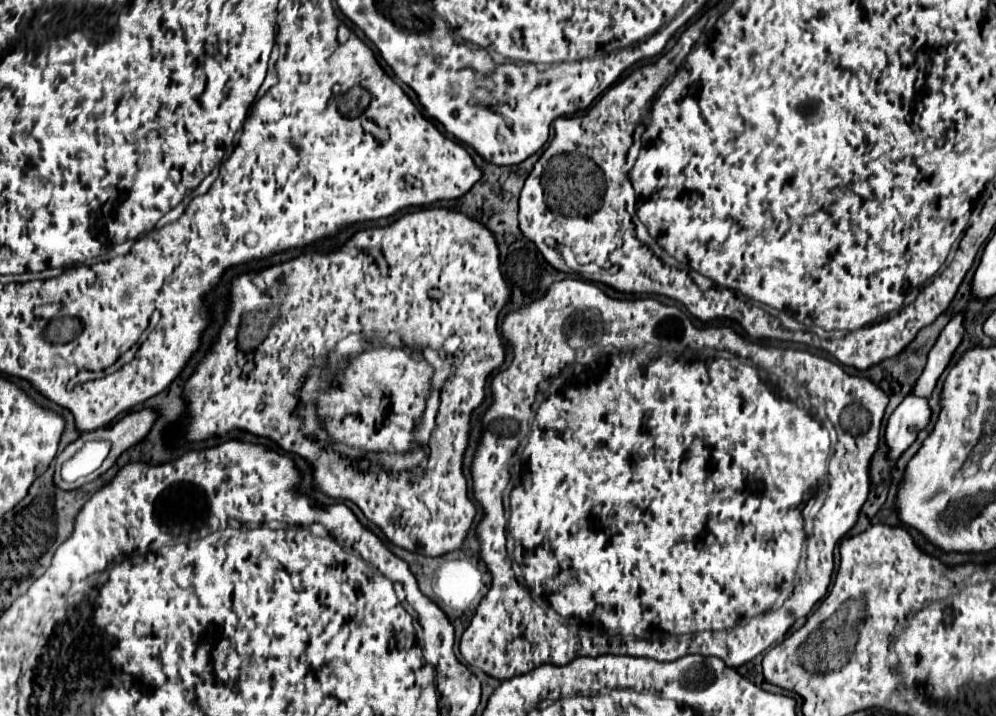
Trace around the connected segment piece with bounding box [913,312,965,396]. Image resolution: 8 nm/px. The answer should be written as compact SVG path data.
M959 312L951 318L951 322L943 328L943 332L939 334L935 346L931 348L929 352L929 358L927 358L927 366L923 370L923 374L919 376L915 388L913 388L913 394L917 396L931 396L939 376L943 374L943 370L949 366L955 350L959 348L959 344L963 342L963 336L965 336L965 314Z

